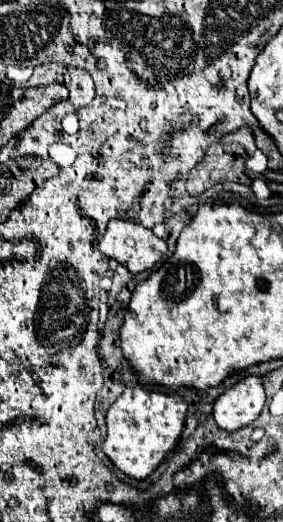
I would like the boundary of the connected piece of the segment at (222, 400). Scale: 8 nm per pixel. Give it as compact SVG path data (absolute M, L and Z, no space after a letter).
M250 375L234 383L224 391L214 403L214 421L224 431L236 431L250 425L262 411L266 403L266 393L262 377Z

